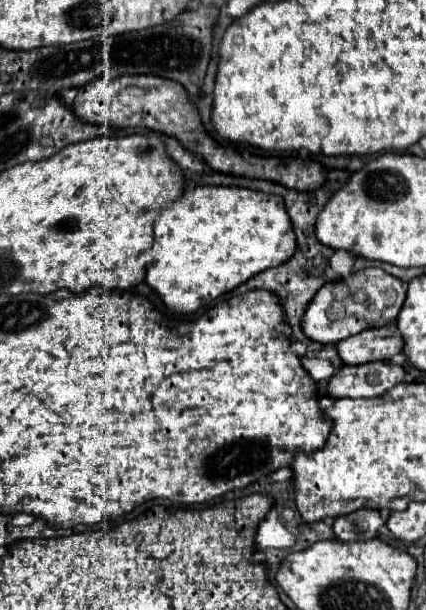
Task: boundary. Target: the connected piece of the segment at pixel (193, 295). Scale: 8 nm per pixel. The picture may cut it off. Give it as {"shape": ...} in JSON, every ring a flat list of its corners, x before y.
{"shape":[[197,186,171,202,155,222,155,238,145,282,161,298,167,310,175,314,193,314,255,274,287,262,293,252,295,234,283,206,283,198,235,186]]}

